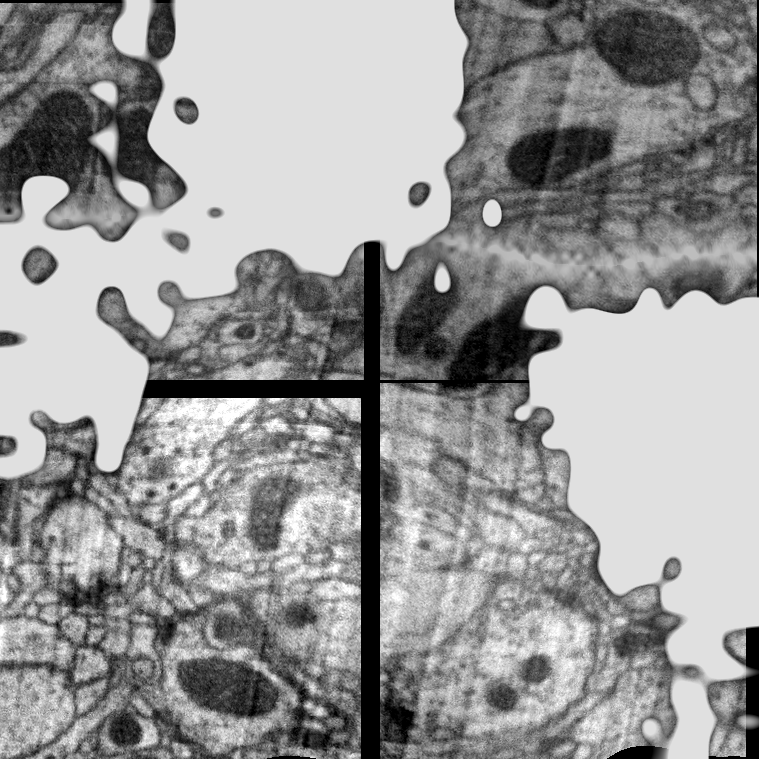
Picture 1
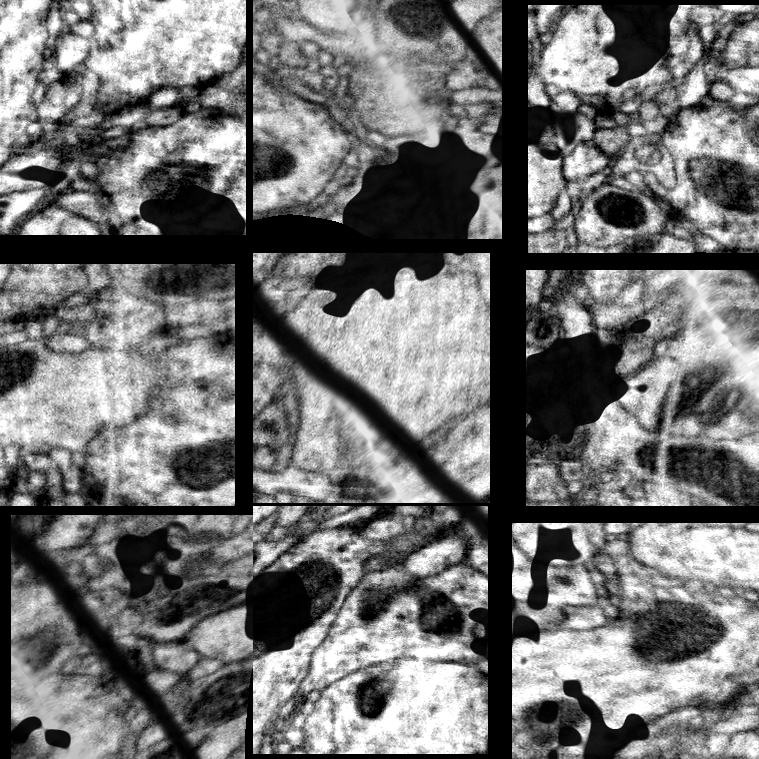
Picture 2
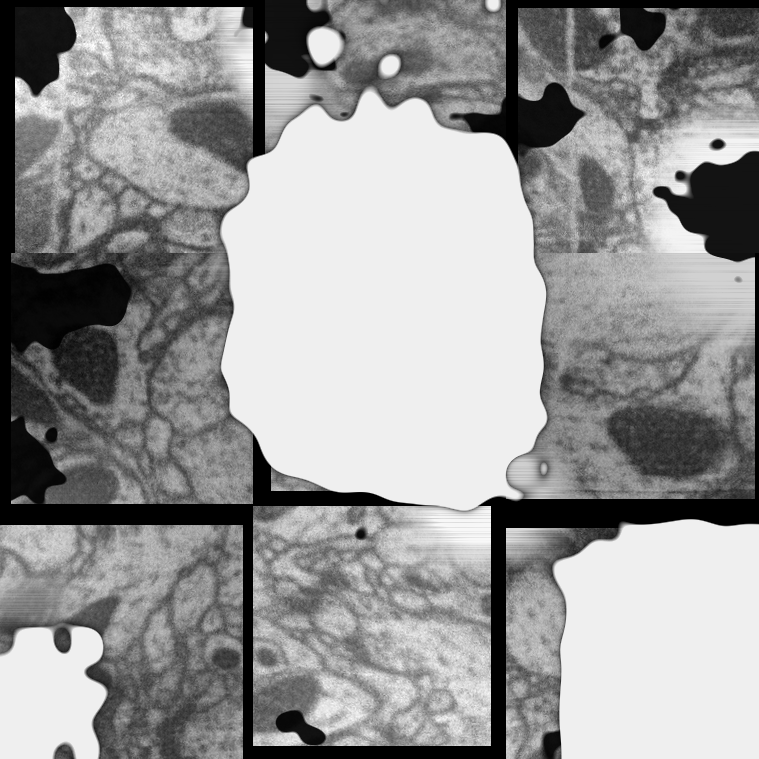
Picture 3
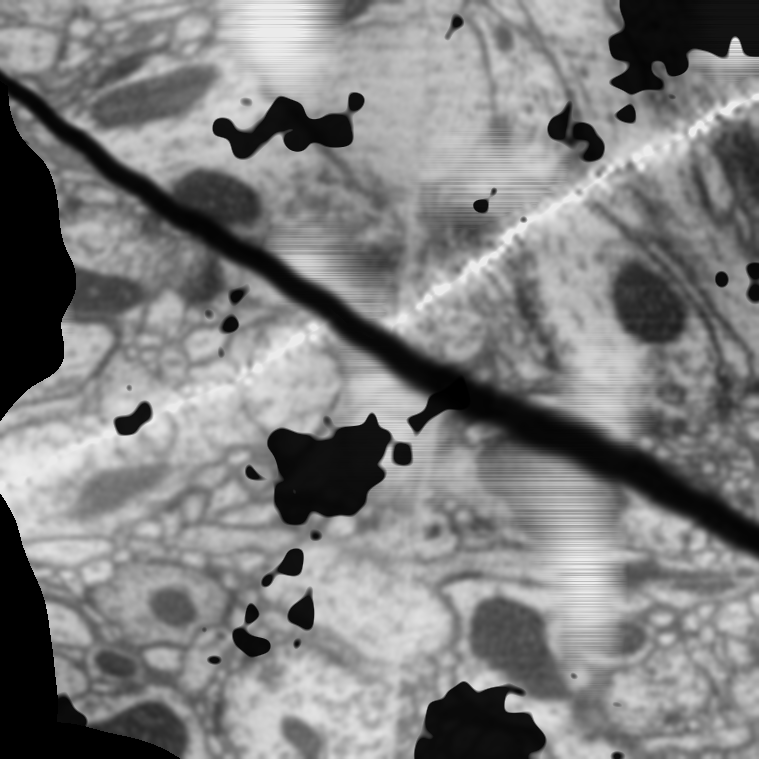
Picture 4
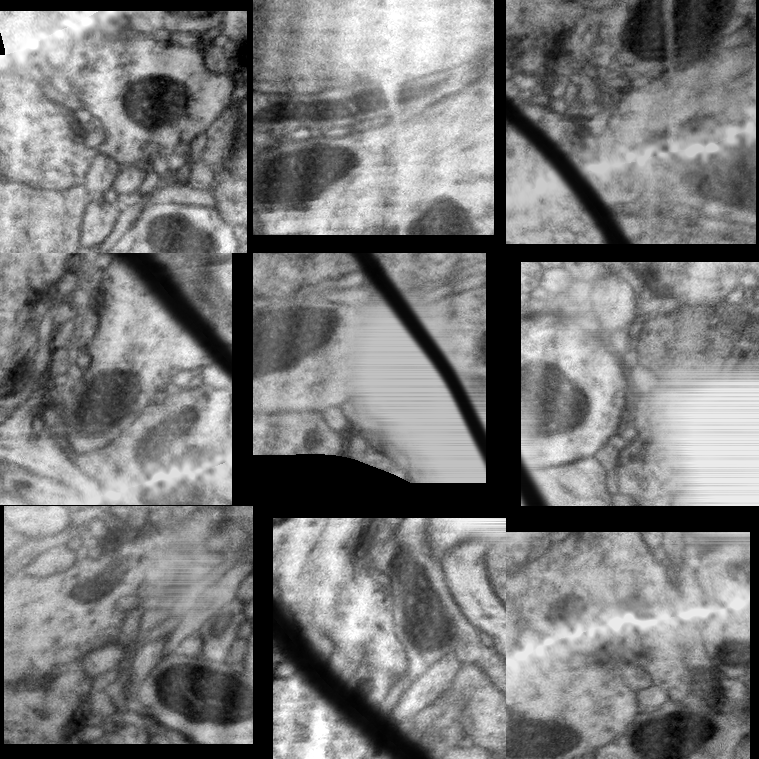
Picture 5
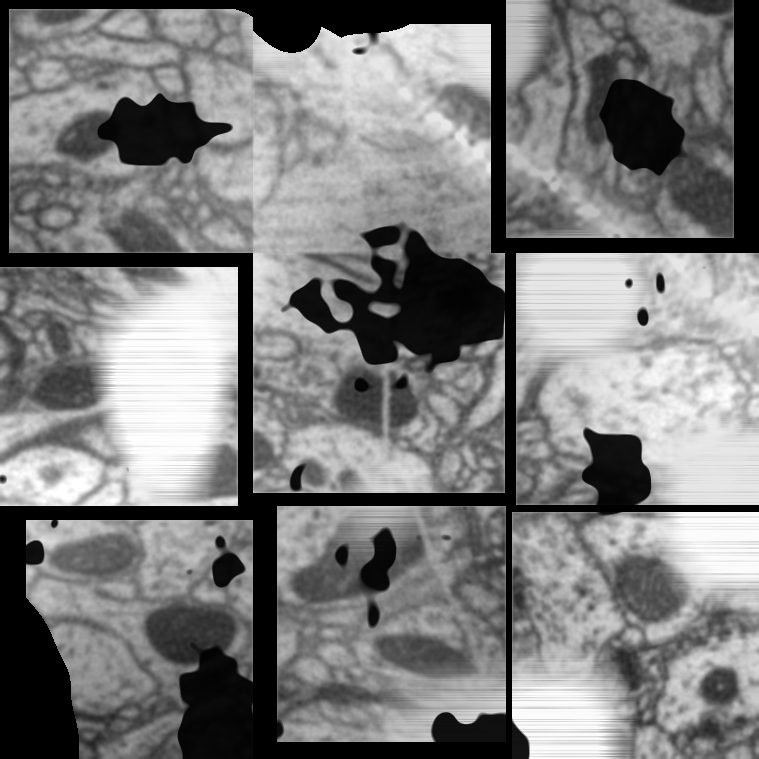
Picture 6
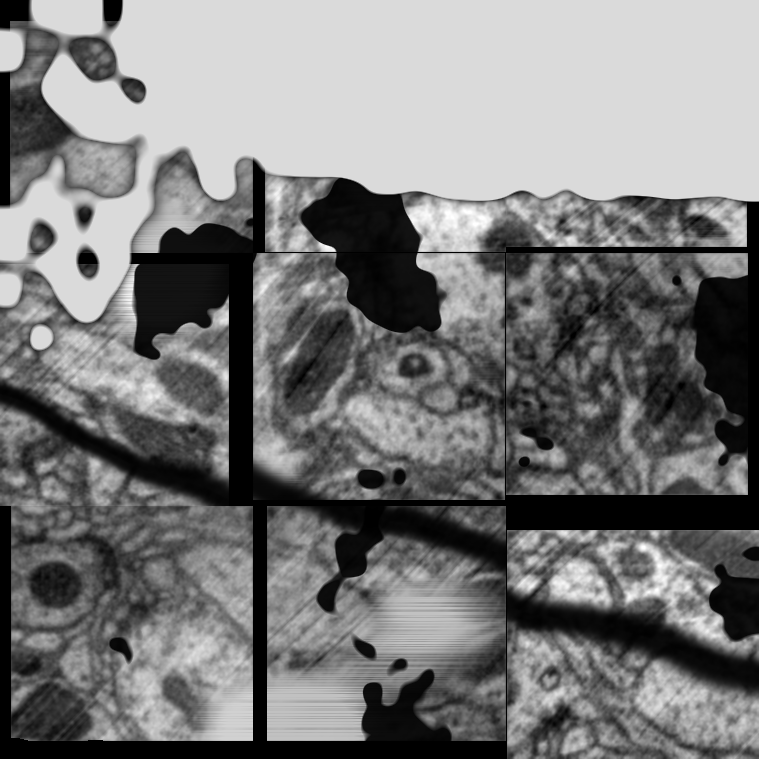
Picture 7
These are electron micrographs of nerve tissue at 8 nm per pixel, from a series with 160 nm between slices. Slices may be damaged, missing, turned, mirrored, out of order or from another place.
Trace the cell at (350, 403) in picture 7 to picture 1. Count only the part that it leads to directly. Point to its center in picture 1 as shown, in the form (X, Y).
(169, 451)

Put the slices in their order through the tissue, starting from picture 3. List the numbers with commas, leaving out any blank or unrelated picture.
3, 5, 6, 2, 1, 7, 4

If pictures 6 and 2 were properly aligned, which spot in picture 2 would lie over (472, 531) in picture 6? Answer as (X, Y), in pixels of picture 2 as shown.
(603, 458)

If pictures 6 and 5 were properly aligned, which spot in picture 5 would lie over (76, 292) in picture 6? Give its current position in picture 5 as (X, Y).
(188, 601)

